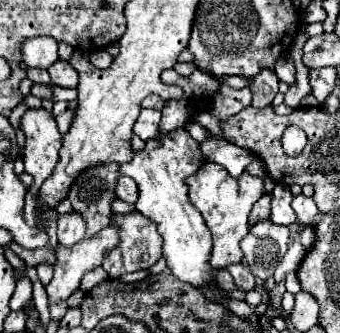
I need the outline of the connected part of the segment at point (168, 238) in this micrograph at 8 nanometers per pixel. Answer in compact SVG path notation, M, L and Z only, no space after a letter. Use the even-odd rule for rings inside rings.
M173 129L165 133L161 139L147 141L145 149L135 153L131 163L121 165L121 173L131 177L139 185L139 201L137 211L151 219L161 237L163 237L163 257L171 269L171 273L183 281L201 291L201 295L207 301L221 303L225 295L219 293L205 293L205 287L217 287L215 277L217 271L209 265L211 257L211 233L205 225L201 213L197 207L189 201L185 179L203 165L199 143L183 129Z

